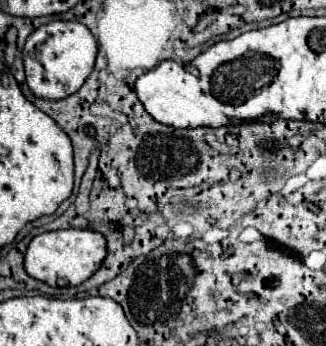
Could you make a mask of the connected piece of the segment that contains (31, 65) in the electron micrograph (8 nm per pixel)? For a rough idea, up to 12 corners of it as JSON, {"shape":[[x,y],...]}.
{"shape":[[51,21],[23,49],[29,89],[73,95],[93,71],[83,23]]}

